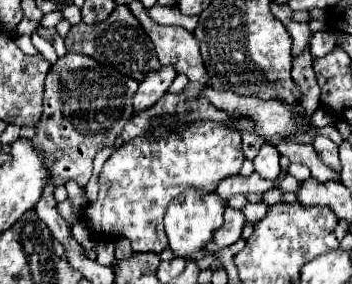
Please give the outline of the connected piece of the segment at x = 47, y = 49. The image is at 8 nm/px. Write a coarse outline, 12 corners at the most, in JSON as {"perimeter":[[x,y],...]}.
{"perimeter":[[33,32],[33,46],[51,64],[57,62],[55,48]]}

